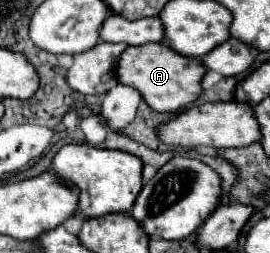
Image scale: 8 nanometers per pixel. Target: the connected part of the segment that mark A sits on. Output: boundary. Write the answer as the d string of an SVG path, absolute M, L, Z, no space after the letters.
M148 43L148 45L128 47L122 53L118 61L118 69L116 69L118 81L138 89L144 101L154 111L160 111L160 113L176 113L180 109L190 107L202 93L204 73L206 73L206 67L202 65L202 61L178 55L166 43Z

